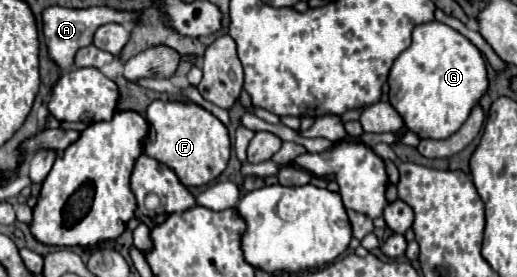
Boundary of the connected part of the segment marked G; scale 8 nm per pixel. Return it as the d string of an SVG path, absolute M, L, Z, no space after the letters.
M432 20L414 28L410 48L396 58L390 70L388 86L388 100L402 116L406 130L418 138L444 140L468 120L472 108L488 92L488 72L480 50L466 36Z

